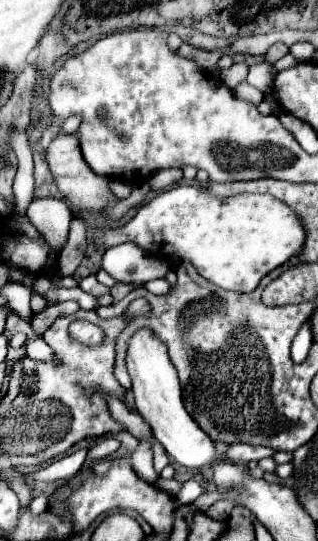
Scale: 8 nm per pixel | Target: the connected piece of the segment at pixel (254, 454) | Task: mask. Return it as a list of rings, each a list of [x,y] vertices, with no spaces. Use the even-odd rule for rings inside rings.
[[[237,443],[231,445],[225,453],[227,459],[233,463],[249,463],[249,461],[261,461],[265,457],[273,457],[275,451],[271,447],[261,447],[261,445],[249,445],[249,443]]]

